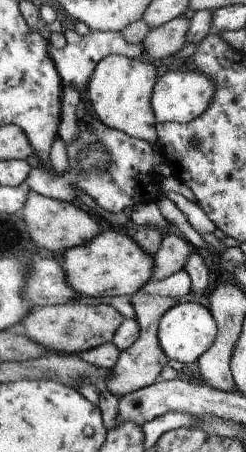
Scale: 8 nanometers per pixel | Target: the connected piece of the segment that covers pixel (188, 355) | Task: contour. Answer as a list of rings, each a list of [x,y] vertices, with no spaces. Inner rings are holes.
[[[195,300],[176,304],[162,315],[158,326],[158,341],[169,360],[194,363],[210,349],[217,333],[218,323],[212,317],[210,310]]]

